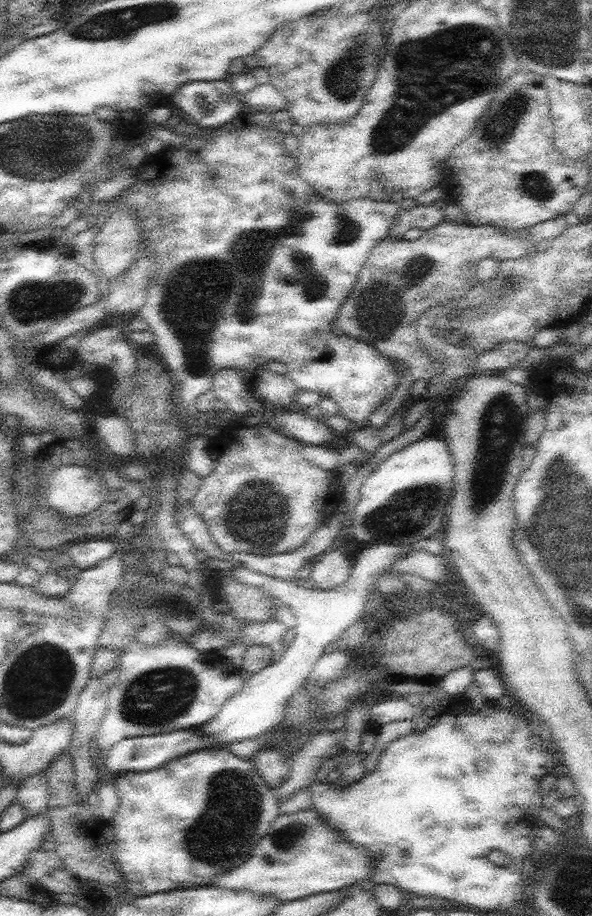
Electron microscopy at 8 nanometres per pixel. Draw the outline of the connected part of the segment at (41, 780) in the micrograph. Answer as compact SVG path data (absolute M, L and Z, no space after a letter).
M45 772L36 773L22 783L18 788L17 800L22 804L25 816L27 818L35 818L47 812L49 801L49 786L47 775Z

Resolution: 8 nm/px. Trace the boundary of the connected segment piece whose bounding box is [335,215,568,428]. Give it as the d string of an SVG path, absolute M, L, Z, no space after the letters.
M566 216L541 223L526 230L524 233L504 234L499 227L496 226L471 226L466 223L456 224L444 220L437 226L424 231L424 234L418 240L408 241L401 236L392 236L384 238L375 248L372 248L368 259L365 261L364 267L360 270L357 282L352 288L352 292L340 307L336 322L342 327L343 332L348 337L353 337L362 343L370 344L374 349L378 350L382 355L386 356L392 364L400 362L400 366L406 368L406 375L402 375L398 379L396 391L392 393L390 399L386 399L380 408L368 418L368 424L374 428L384 428L390 417L398 410L398 408L407 405L413 398L411 395L412 384L421 378L429 381L436 375L444 371L444 366L432 359L428 352L423 348L422 342L419 340L417 333L417 324L420 316L435 306L446 305L453 298L463 301L463 296L477 282L475 278L475 267L480 260L484 258L498 258L498 260L516 260L524 255L530 254L533 250L539 248L540 241L548 239L549 244L553 242L566 228Z

